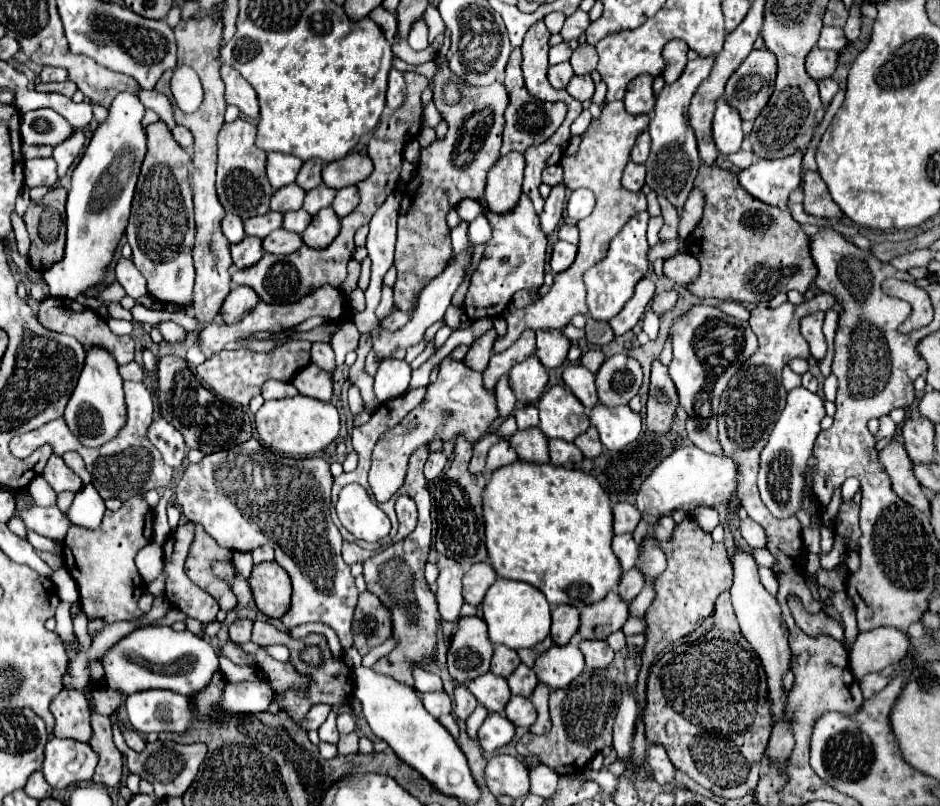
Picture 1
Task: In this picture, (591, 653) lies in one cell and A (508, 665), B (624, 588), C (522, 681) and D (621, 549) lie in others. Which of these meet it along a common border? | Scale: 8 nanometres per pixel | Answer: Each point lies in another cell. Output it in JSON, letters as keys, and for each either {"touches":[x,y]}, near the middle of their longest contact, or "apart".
{"A":"apart","B":"apart","C":"apart","D":"apart"}

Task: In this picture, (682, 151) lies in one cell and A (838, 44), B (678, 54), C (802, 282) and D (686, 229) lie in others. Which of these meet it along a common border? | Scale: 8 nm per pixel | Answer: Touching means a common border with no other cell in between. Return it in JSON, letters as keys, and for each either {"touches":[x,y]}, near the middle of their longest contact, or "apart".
{"A":"apart","B":{"touches":[679,76]},"C":{"touches":[696,173]},"D":{"touches":[687,198]}}

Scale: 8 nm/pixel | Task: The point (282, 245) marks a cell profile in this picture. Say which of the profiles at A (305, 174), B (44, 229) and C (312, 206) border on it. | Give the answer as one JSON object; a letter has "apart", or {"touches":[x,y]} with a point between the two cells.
{"A":"apart","B":"apart","C":"apart"}

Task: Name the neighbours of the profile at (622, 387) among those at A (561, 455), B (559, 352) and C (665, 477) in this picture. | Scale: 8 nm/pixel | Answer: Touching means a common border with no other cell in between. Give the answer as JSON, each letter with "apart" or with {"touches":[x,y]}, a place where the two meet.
{"A":"apart","B":"apart","C":"apart"}

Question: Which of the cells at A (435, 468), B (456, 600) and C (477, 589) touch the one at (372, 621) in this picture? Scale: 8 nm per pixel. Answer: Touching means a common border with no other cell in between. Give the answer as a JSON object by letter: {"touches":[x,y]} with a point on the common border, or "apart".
{"A":"apart","B":"apart","C":"apart"}

